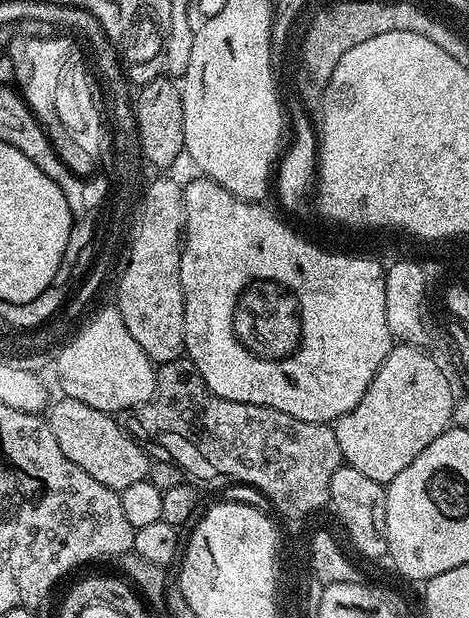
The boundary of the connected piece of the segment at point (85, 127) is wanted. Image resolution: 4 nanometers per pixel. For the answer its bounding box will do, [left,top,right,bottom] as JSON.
[23,36,105,176]

